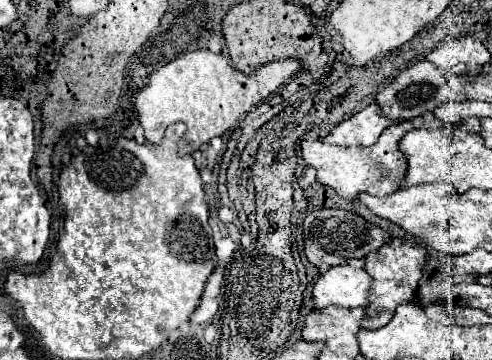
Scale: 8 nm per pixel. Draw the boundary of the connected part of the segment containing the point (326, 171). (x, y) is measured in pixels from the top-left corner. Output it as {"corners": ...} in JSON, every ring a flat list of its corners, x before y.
{"corners":[[427,112,427,114,421,114,413,120,389,126,371,148,343,148,343,146,325,144,321,140,303,140,301,142,301,156,309,166,313,166,317,170,317,180,321,184,333,188,343,198,357,198,361,192,369,192,375,196,387,196,393,190,399,190,405,176,407,176,407,158,399,150,399,140,415,128,439,130,439,128,448,125,449,130,452,130,451,124,444,124,437,120,431,112]]}

